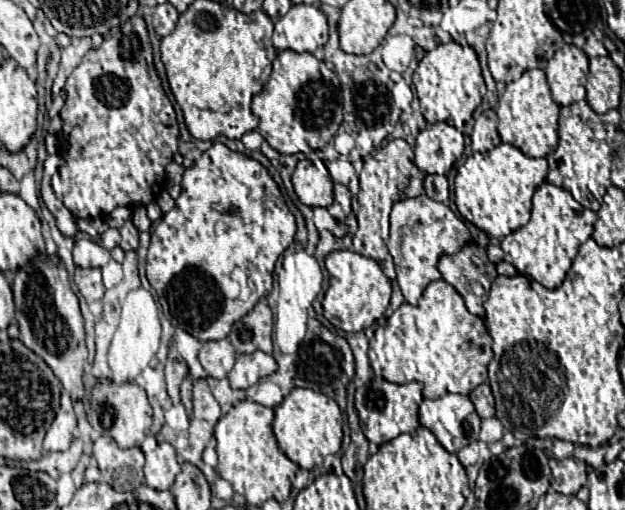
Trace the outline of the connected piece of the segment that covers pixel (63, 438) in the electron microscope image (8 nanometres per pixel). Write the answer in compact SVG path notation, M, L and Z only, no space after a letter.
M61 393L61 409L55 415L55 421L51 423L47 435L45 435L45 443L43 447L47 451L67 451L71 441L73 441L73 431L77 427L77 419L75 419L75 411L73 411L73 403L69 393Z

